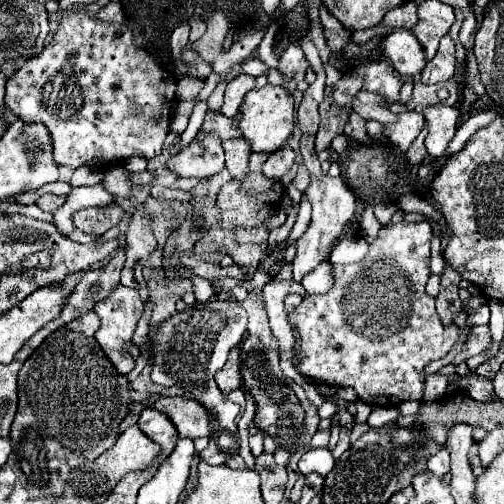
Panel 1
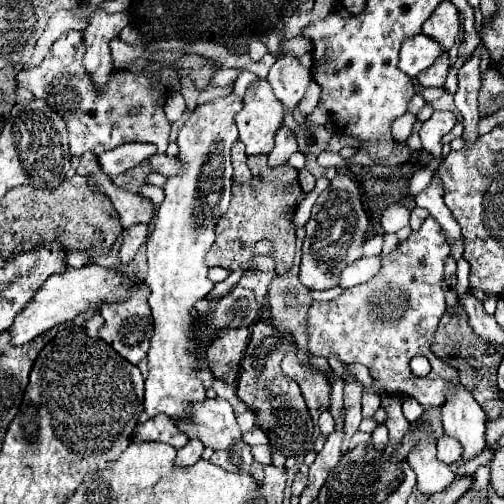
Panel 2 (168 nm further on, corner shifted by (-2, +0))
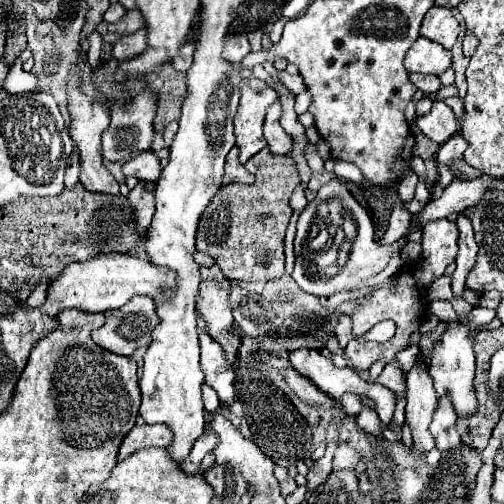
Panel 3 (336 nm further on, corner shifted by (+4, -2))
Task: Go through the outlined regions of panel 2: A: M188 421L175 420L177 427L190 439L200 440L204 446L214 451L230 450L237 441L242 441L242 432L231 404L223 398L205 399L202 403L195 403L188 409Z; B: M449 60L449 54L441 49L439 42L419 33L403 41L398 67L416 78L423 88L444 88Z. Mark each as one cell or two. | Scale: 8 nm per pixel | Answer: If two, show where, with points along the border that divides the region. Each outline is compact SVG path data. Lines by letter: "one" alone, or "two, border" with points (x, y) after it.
A: one
B: two, border (443, 50), (436, 60), (415, 77)

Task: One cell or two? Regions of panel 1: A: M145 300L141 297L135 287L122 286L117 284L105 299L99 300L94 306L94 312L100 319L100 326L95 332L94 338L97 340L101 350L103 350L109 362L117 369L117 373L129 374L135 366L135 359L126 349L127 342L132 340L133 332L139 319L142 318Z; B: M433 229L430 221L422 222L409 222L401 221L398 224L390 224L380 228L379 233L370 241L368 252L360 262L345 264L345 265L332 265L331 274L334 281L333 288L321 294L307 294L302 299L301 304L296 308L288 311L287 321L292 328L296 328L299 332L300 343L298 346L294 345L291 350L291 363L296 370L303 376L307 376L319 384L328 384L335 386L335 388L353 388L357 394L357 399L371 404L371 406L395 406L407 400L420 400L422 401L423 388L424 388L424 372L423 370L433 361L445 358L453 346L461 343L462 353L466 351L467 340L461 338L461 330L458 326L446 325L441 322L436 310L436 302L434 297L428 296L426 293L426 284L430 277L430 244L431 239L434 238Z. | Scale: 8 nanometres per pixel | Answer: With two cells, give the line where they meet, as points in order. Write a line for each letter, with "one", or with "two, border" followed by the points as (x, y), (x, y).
A: one
B: one

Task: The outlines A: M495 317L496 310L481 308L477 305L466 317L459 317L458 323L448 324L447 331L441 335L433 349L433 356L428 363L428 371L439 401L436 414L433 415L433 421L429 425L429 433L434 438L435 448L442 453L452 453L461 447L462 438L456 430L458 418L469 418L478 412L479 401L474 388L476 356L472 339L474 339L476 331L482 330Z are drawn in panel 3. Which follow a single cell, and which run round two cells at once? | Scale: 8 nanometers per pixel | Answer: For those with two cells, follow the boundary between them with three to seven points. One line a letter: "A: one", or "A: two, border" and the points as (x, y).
A: two, border (439, 400), (446, 399), (458, 417)

